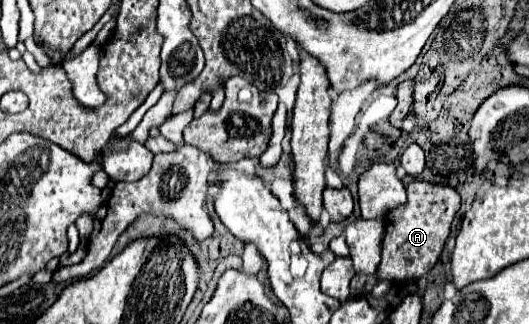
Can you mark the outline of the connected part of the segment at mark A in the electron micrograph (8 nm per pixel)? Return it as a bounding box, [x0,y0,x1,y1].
[350,181,460,294]

